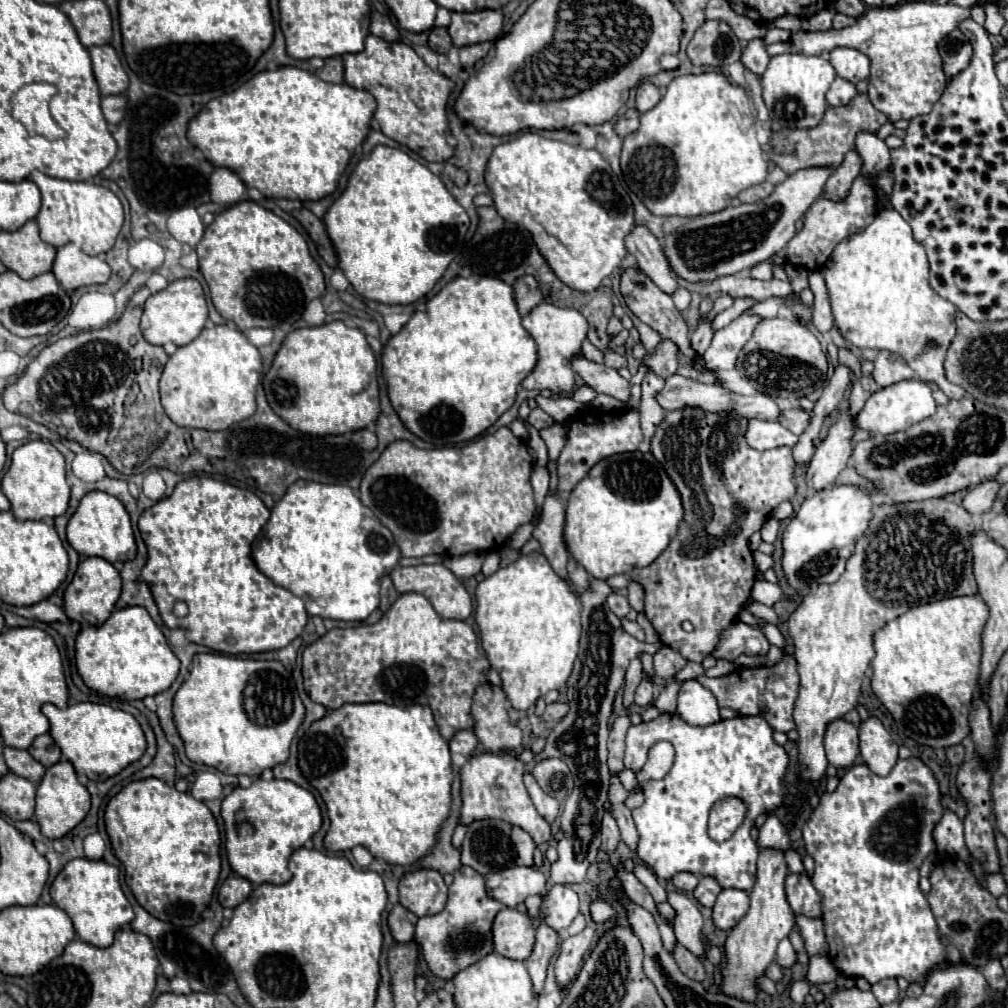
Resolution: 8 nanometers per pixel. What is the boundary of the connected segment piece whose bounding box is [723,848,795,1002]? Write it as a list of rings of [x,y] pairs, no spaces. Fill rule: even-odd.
[[[761,848],[757,860],[757,878],[755,886],[749,892],[751,906],[745,918],[733,928],[725,942],[727,964],[723,968],[723,992],[727,996],[737,996],[737,1000],[755,1002],[757,986],[755,980],[763,976],[765,968],[775,960],[777,944],[789,936],[795,926],[795,914],[785,896],[785,878],[787,878],[787,862],[785,852],[775,848]]]

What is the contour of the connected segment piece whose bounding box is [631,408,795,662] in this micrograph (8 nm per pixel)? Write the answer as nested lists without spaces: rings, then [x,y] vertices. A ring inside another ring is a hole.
[[[685,408],[667,412],[661,428],[657,428],[651,440],[651,452],[655,460],[665,468],[671,482],[675,484],[681,502],[683,502],[683,520],[675,538],[669,542],[661,556],[645,566],[635,568],[631,578],[645,588],[645,614],[659,634],[661,642],[681,652],[685,660],[703,662],[709,656],[719,640],[719,632],[725,630],[733,620],[737,620],[739,610],[749,602],[749,592],[755,582],[755,562],[753,554],[747,546],[749,536],[761,530],[763,522],[769,518],[769,512],[793,498],[795,484],[795,464],[791,456],[791,448],[775,448],[775,450],[753,450],[745,444],[745,428],[747,418],[741,416],[721,416],[701,412],[699,408]],[[689,620],[695,630],[685,632],[681,622]]]

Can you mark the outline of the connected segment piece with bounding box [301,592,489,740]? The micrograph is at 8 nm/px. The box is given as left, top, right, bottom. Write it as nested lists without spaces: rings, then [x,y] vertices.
[[[401,594],[393,606],[381,616],[379,622],[375,624],[363,624],[363,626],[355,626],[355,628],[333,628],[329,630],[327,634],[323,634],[321,638],[317,638],[313,644],[309,644],[305,650],[303,650],[303,684],[305,684],[305,690],[309,694],[309,698],[313,702],[319,702],[323,704],[325,708],[329,710],[335,710],[339,706],[343,706],[345,702],[385,702],[385,704],[395,704],[395,706],[409,706],[409,704],[427,704],[431,710],[433,710],[433,716],[435,716],[435,722],[437,722],[437,728],[441,732],[441,736],[445,740],[451,740],[453,734],[457,730],[465,730],[465,728],[473,728],[473,718],[471,718],[471,696],[473,696],[473,688],[477,684],[483,684],[485,682],[485,676],[483,676],[483,670],[489,668],[489,662],[485,658],[485,654],[479,650],[479,644],[477,644],[477,636],[473,632],[473,628],[467,624],[467,622],[459,622],[459,620],[443,620],[435,610],[433,606],[429,604],[429,600],[421,594]]]

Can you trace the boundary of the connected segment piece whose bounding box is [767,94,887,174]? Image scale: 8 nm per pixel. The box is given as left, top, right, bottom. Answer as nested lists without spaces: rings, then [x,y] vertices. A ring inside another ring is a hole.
[[[857,94],[847,106],[827,108],[823,120],[815,128],[779,128],[771,130],[767,140],[767,158],[785,174],[793,174],[803,168],[827,166],[837,168],[845,154],[855,148],[859,132],[877,132],[887,122],[887,116],[873,108],[867,94]]]

